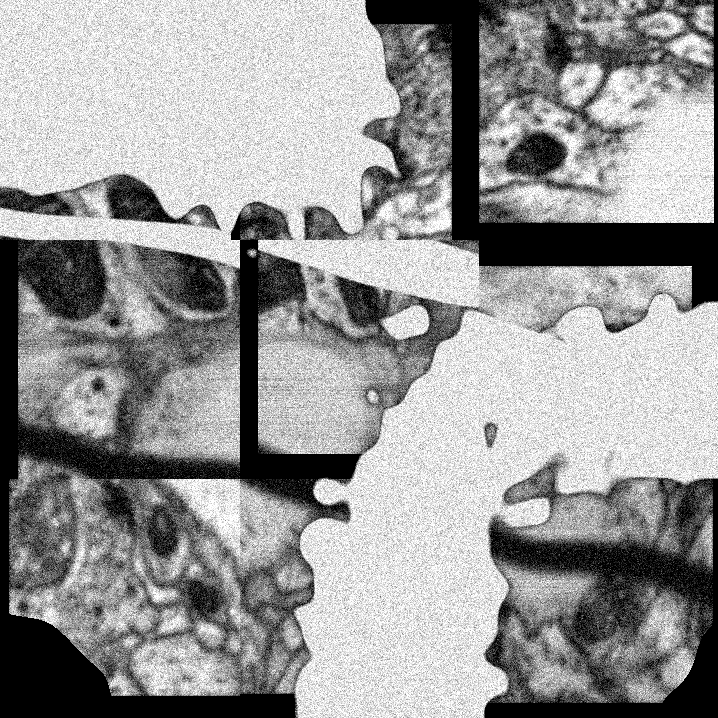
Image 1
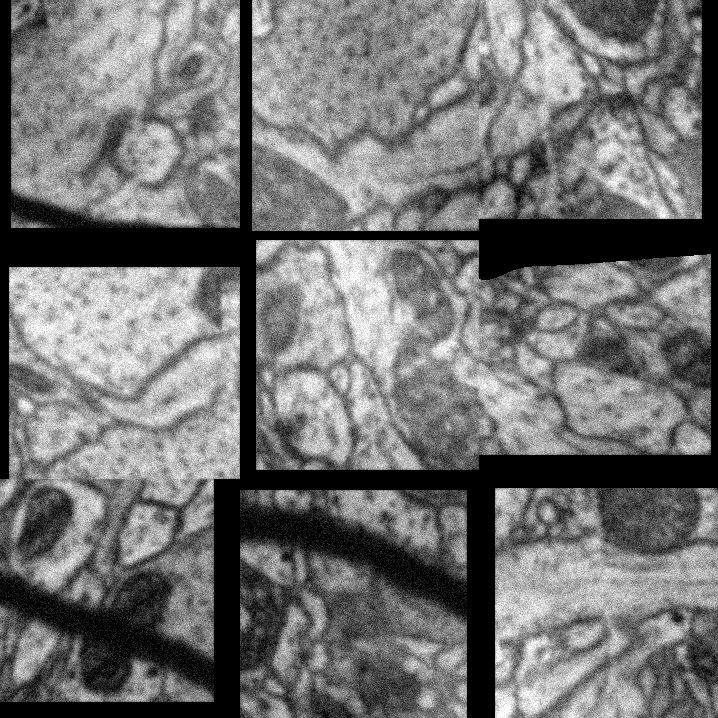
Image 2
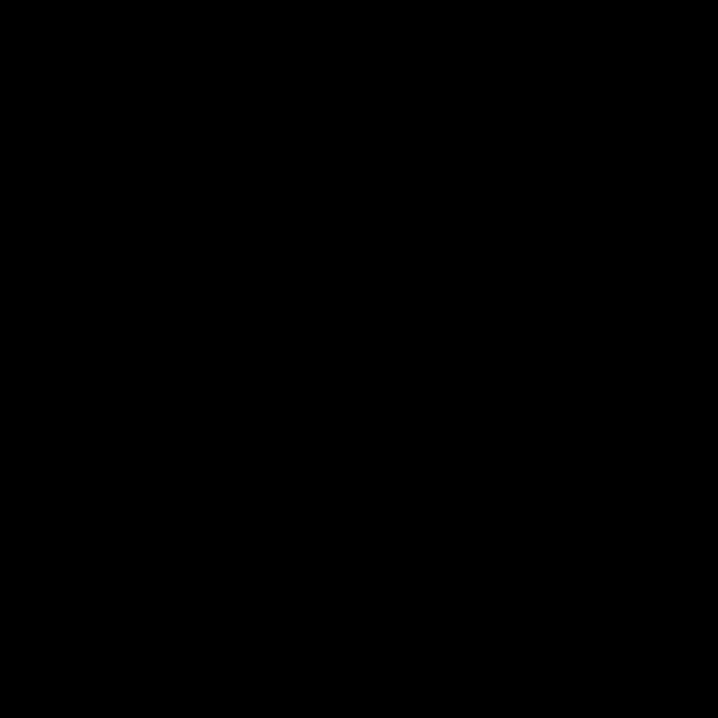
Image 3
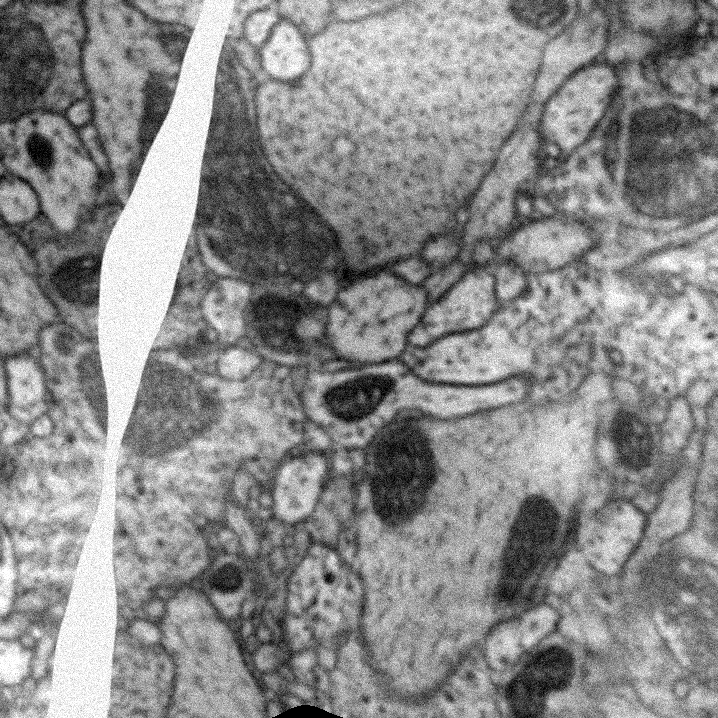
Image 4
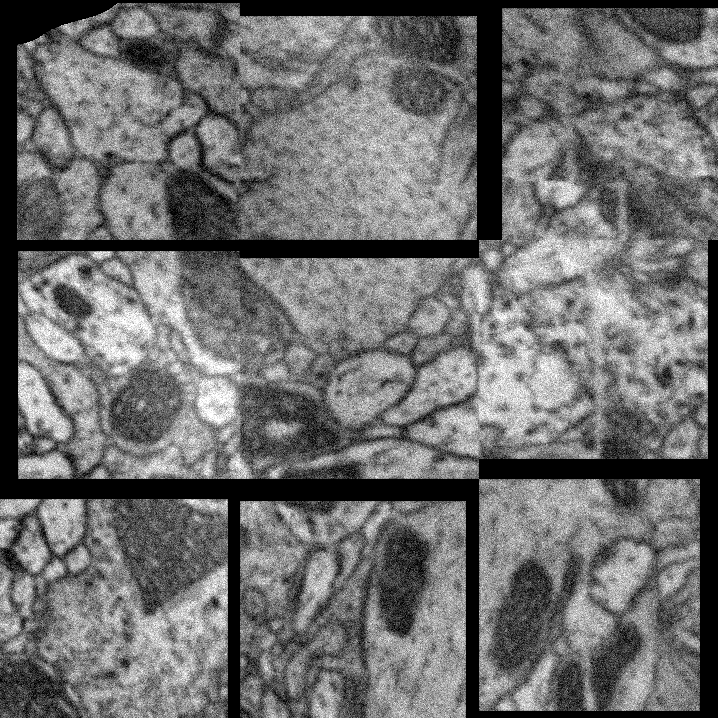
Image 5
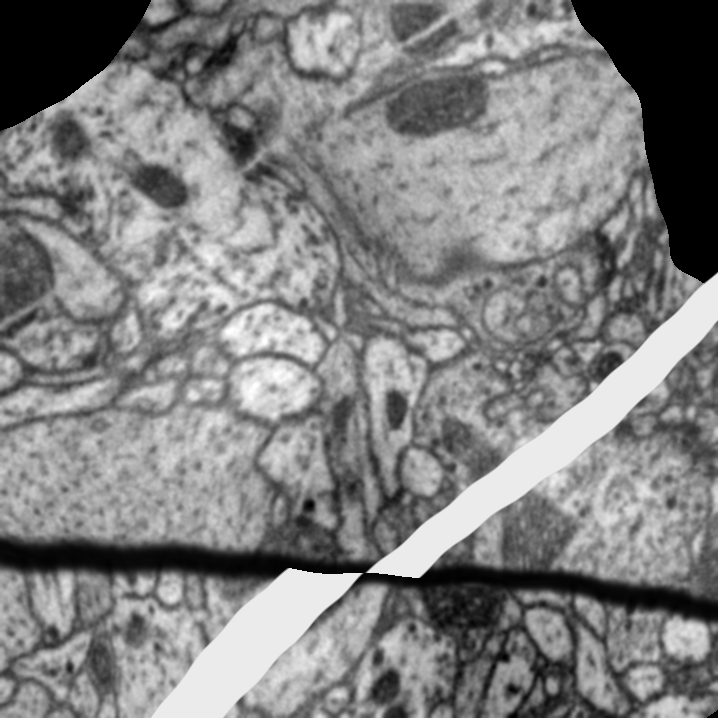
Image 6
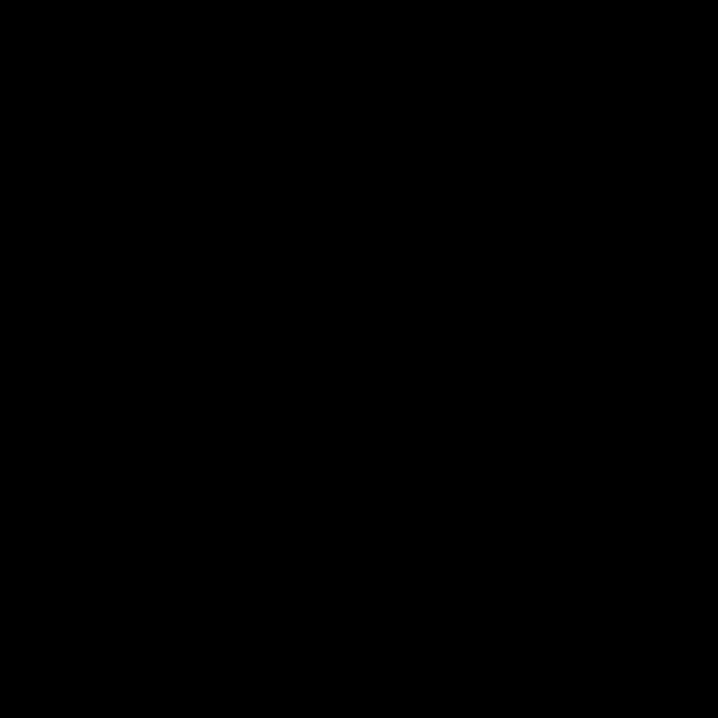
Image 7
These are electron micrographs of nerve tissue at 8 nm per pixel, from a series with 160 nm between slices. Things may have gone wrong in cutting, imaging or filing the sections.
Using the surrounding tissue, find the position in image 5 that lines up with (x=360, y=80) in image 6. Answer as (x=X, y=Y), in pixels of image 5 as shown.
(x=581, y=592)

